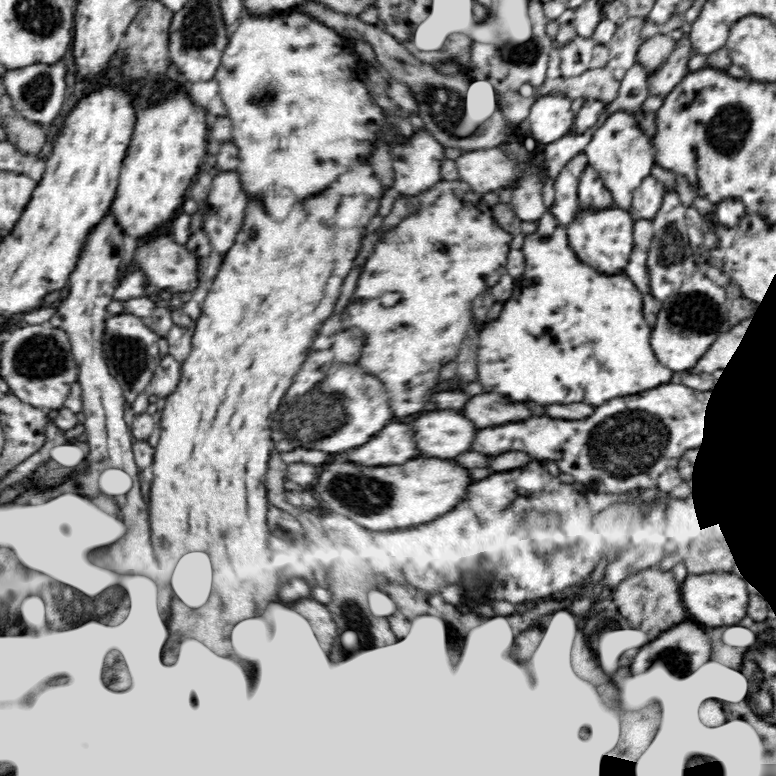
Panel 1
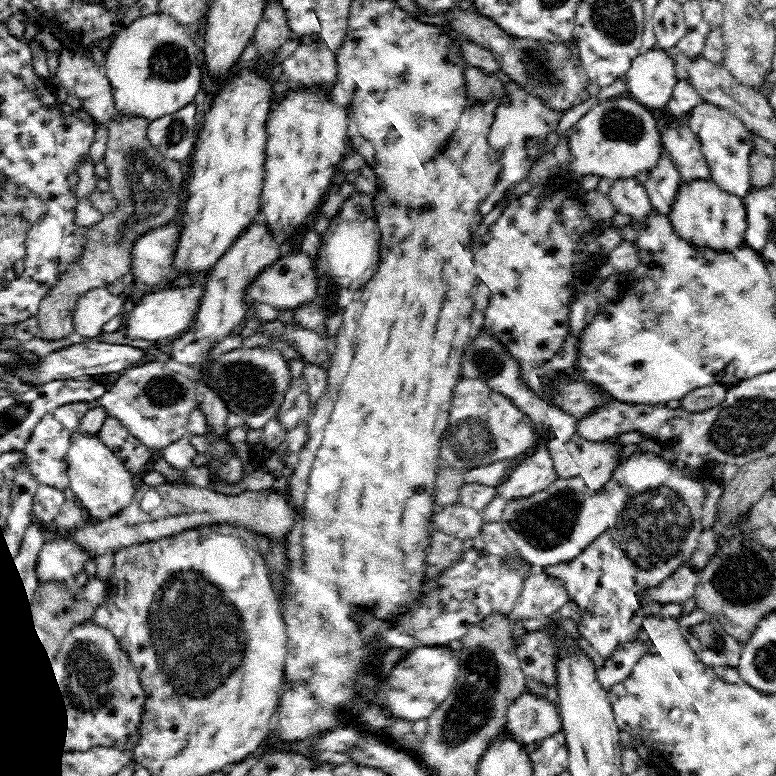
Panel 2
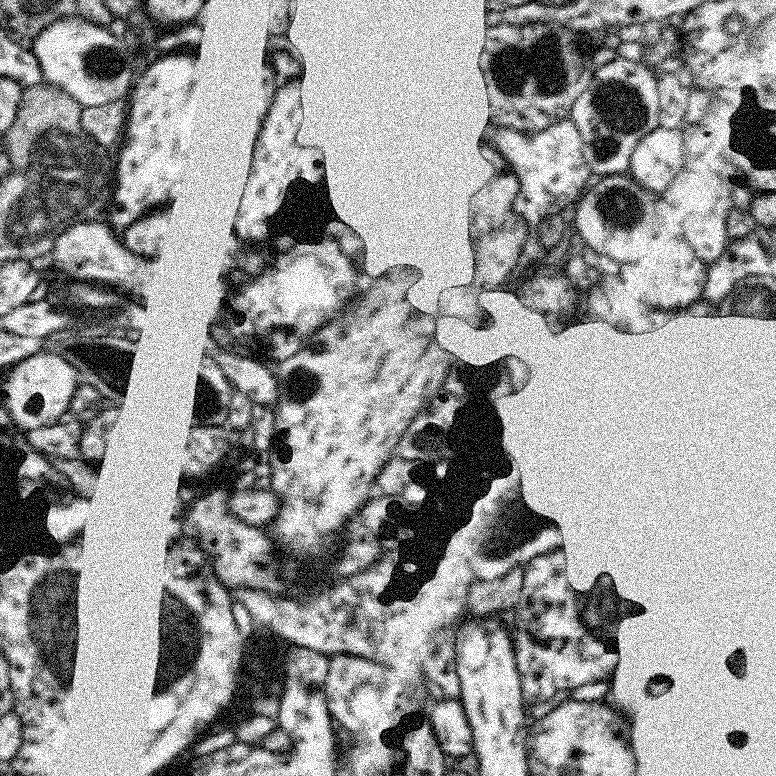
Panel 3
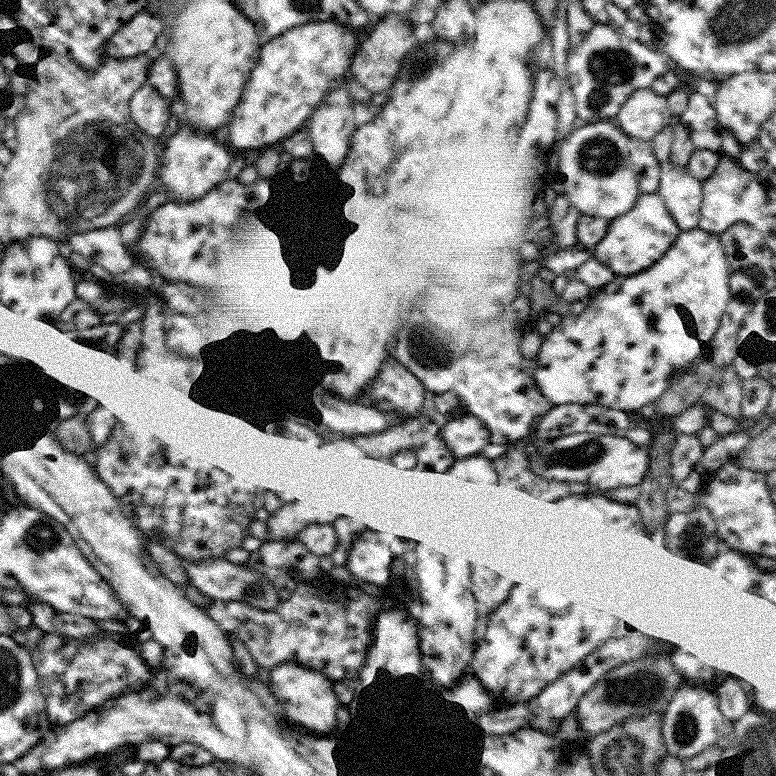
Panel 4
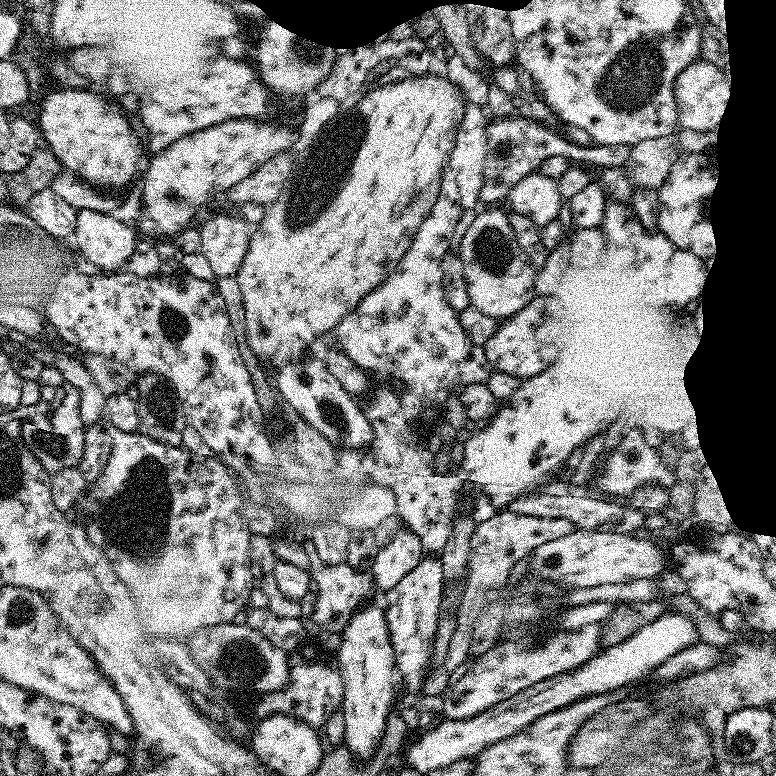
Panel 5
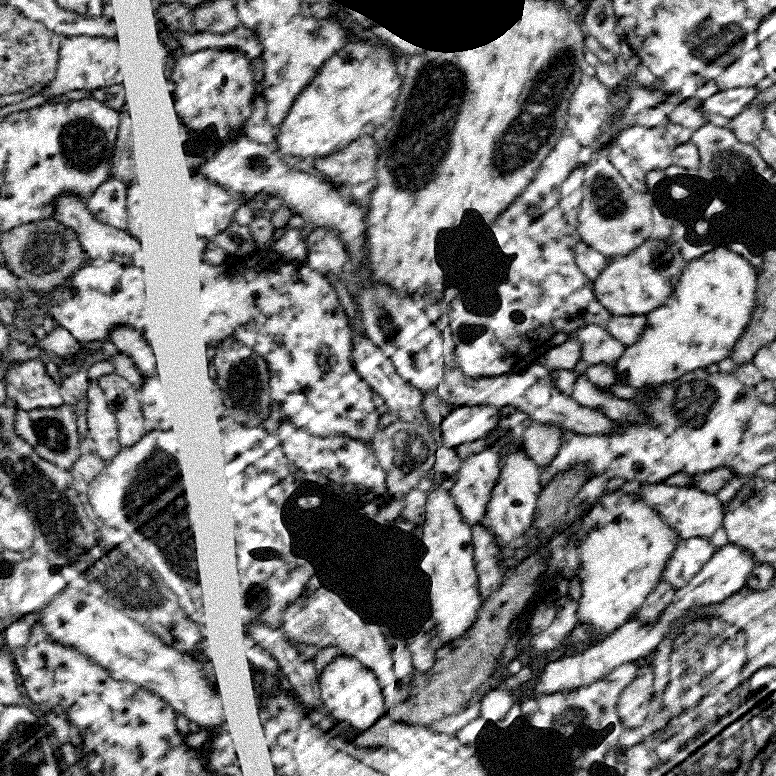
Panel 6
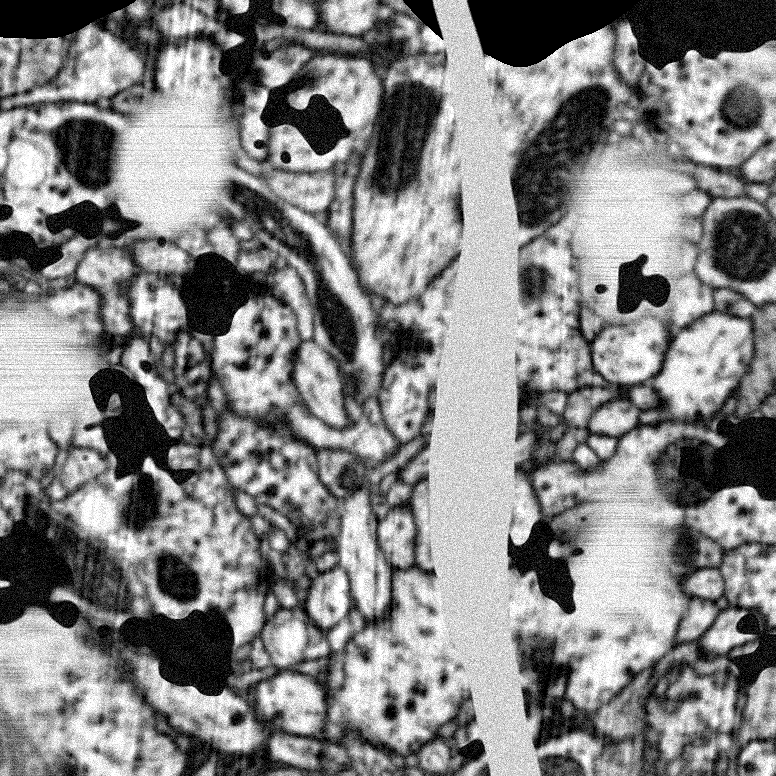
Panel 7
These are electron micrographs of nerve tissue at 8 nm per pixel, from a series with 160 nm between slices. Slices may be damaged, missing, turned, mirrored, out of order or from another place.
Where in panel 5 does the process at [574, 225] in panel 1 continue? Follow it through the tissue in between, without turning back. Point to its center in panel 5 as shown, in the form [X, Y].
[515, 349]

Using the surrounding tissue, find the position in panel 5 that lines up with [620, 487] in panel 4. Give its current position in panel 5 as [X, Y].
[580, 591]

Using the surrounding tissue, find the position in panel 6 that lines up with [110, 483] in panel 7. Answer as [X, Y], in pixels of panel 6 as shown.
[123, 476]

